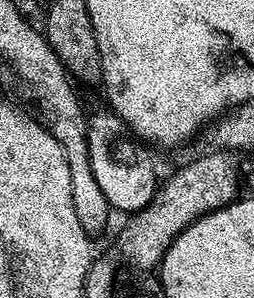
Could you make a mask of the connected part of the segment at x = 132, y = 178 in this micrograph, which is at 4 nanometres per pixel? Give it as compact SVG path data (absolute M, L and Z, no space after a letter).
M102 107L94 117L92 114L88 118L88 122L87 147L91 171L95 171L95 183L99 183L99 191L103 191L107 203L114 210L122 209L125 215L132 215L153 198L159 184L159 176L153 170L153 161L145 150L148 148L134 140L129 126L108 108Z

